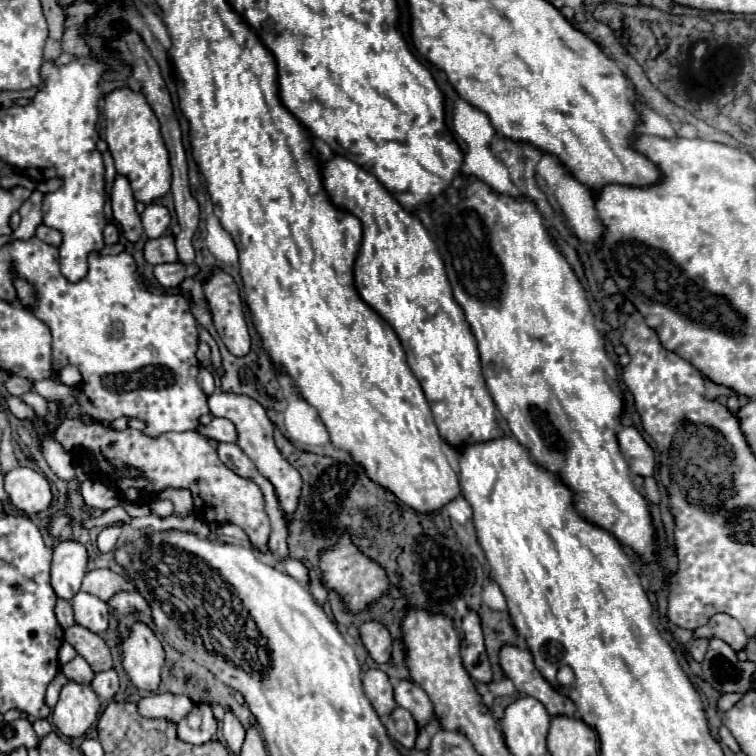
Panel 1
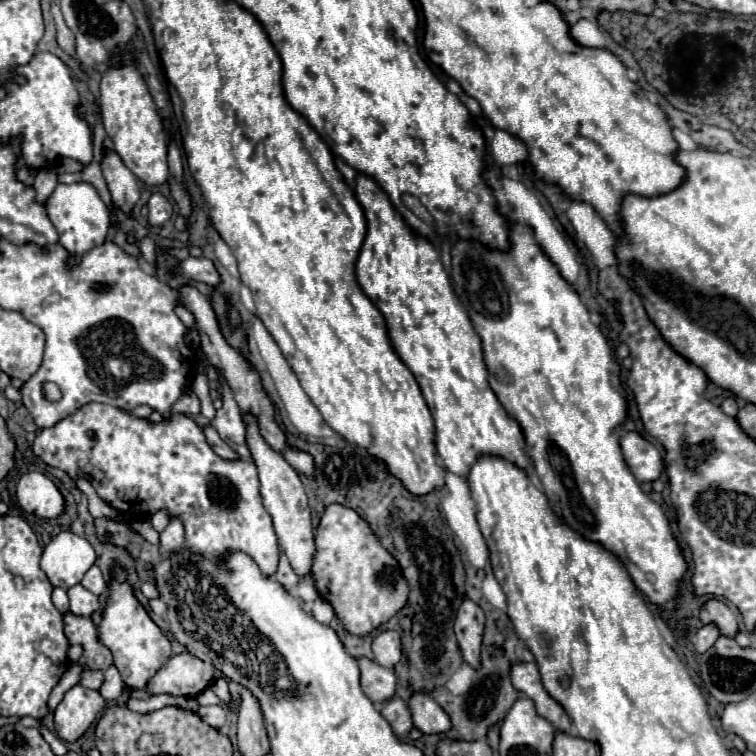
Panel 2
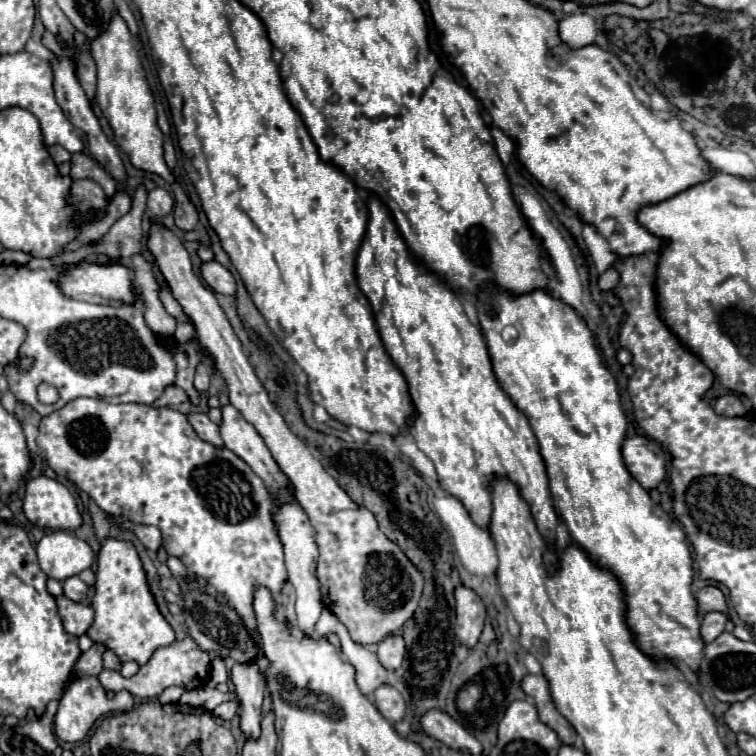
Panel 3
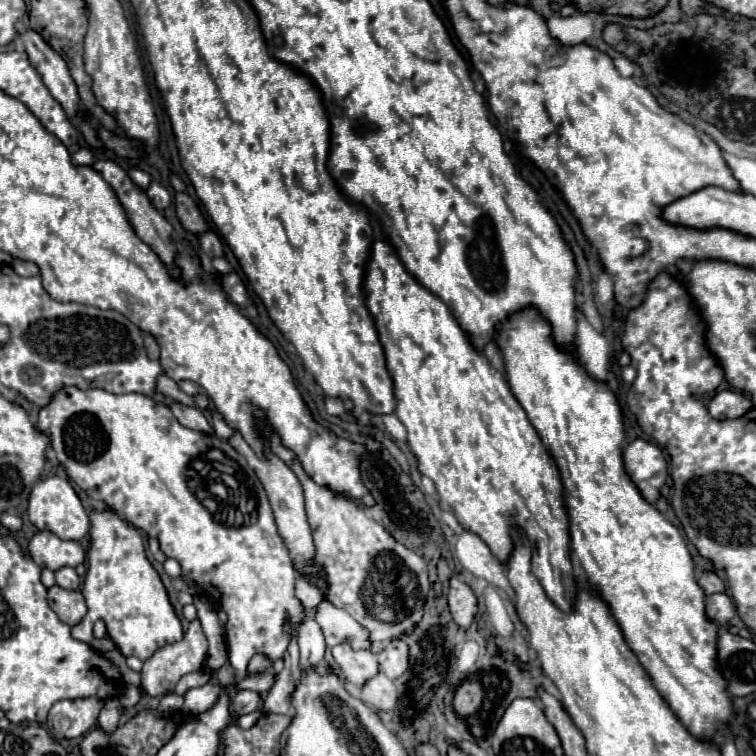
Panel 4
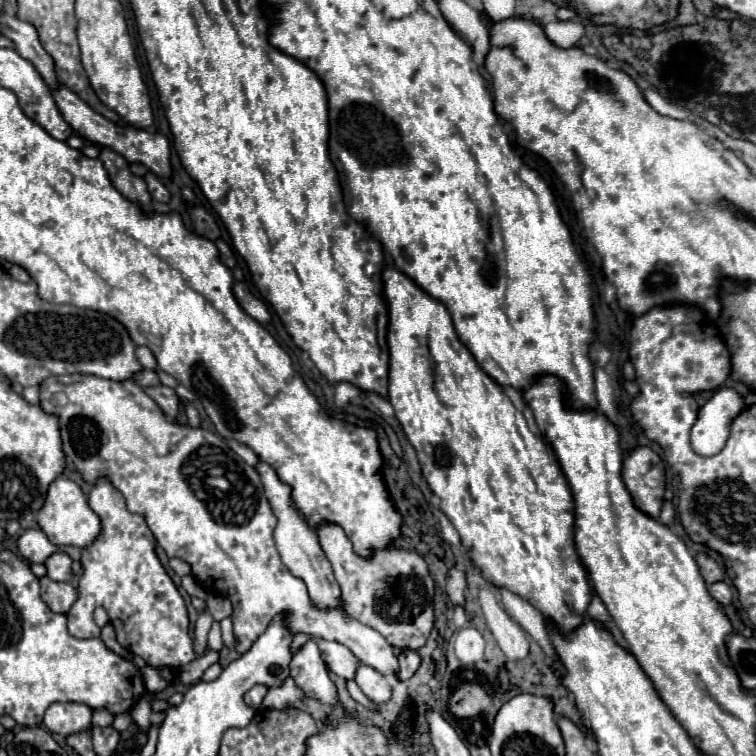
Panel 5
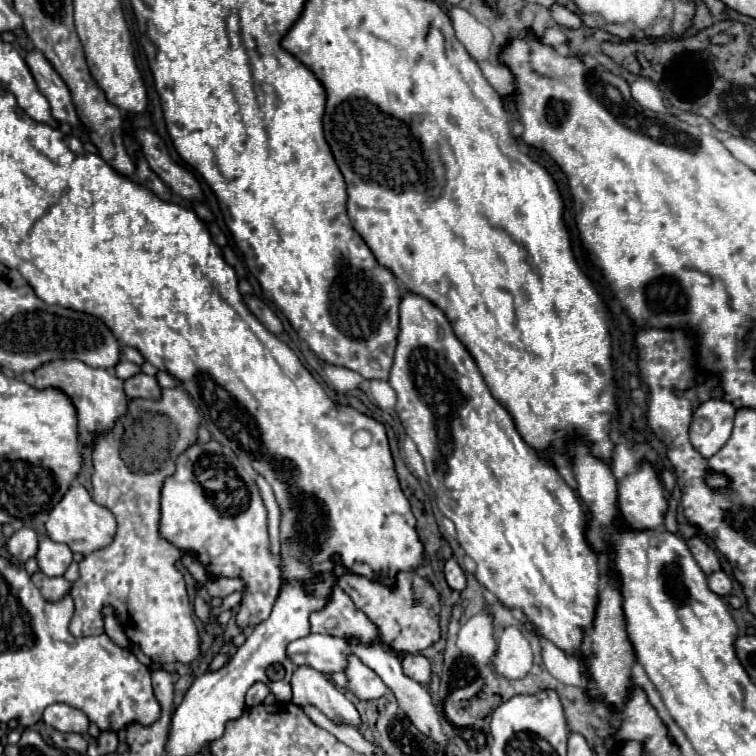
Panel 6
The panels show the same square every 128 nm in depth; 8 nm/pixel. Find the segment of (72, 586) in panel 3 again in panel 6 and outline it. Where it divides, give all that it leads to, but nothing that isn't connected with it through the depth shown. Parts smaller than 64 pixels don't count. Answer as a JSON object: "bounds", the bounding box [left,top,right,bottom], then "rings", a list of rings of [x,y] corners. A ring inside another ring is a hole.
{"bounds":[36,538,72,576],"rings":[[[48,538],[40,540],[40,548],[36,554],[38,566],[46,576],[64,576],[66,568],[72,562],[72,552],[66,544],[56,544]]]}

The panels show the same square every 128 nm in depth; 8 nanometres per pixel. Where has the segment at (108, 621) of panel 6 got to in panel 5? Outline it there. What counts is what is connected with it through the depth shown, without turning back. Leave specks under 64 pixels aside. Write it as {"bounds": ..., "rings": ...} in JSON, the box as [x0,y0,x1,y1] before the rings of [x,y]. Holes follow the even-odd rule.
{"bounds":[102,624,128,656],"rings":[[[106,624],[106,626],[102,628],[102,640],[104,640],[104,644],[106,644],[112,652],[116,652],[118,656],[126,656],[126,654],[128,654],[128,650],[126,650],[126,648],[122,648],[122,646],[116,642],[114,628],[112,628],[110,624]]]}

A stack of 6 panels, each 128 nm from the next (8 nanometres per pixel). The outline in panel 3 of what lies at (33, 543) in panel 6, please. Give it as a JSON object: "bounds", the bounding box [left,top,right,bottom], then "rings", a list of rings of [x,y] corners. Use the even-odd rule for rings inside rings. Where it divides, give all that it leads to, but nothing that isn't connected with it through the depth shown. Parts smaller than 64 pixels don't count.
{"bounds":[36,532,94,582],"rings":[[[70,532],[46,534],[38,542],[36,552],[44,574],[58,582],[64,582],[70,576],[78,576],[94,562],[92,548]]]}

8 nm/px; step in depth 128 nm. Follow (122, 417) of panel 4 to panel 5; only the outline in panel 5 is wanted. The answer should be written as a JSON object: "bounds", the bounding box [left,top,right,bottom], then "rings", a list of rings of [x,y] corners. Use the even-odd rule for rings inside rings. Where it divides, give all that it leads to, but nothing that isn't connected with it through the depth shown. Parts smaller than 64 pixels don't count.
{"bounds":[40,376,396,678],"rings":[[[52,376],[40,384],[40,406],[46,414],[58,416],[62,450],[70,456],[82,478],[88,484],[96,484],[98,478],[108,478],[124,496],[128,512],[146,520],[154,540],[170,558],[176,556],[190,564],[192,576],[202,586],[222,588],[222,594],[232,602],[230,618],[236,636],[234,650],[238,654],[248,652],[268,624],[276,616],[282,616],[292,636],[308,634],[312,638],[340,642],[350,648],[362,664],[376,668],[388,678],[396,676],[394,650],[374,628],[354,620],[340,608],[316,606],[308,596],[306,584],[284,568],[272,538],[276,516],[264,496],[260,476],[238,454],[234,454],[218,434],[168,420],[160,406],[136,382],[114,382],[96,376]]]}

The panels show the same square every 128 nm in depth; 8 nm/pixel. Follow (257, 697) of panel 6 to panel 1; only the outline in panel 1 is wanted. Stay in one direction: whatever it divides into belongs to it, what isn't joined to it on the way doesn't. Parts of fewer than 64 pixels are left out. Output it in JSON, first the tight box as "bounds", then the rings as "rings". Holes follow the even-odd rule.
{"bounds":[178,704,218,746],"rings":[[[198,704],[190,710],[190,714],[186,714],[178,722],[178,738],[188,744],[200,746],[214,738],[216,728],[218,728],[218,722],[212,716],[212,710],[204,704]]]}

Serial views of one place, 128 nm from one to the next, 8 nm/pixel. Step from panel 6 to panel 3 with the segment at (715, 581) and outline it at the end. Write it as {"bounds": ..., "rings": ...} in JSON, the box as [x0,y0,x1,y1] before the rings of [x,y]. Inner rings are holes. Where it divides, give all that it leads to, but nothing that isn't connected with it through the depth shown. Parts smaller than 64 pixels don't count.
{"bounds":[700,612,726,644],"rings":[[[708,612],[702,616],[702,626],[700,626],[700,634],[704,644],[710,644],[712,640],[716,640],[716,636],[720,636],[720,632],[724,632],[724,624],[726,624],[726,616],[720,612]]]}

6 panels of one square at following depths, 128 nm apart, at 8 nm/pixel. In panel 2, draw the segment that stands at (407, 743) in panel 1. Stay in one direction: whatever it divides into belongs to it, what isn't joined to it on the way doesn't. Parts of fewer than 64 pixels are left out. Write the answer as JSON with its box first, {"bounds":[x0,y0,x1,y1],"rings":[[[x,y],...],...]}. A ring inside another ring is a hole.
{"bounds":[382,696,414,738],"rings":[[[394,696],[386,704],[382,704],[382,716],[386,718],[386,722],[390,724],[392,732],[398,738],[406,738],[410,734],[410,730],[414,728],[412,714],[410,714],[406,702],[402,698],[398,698],[398,696]]]}

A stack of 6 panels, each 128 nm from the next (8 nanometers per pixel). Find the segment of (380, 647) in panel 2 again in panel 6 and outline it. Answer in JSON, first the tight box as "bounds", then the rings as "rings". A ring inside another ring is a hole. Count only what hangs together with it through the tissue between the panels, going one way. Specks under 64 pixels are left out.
{"bounds":[402,654,430,686],"rings":[[[406,654],[402,658],[402,668],[404,674],[416,682],[424,686],[430,682],[430,662],[422,654]]]}

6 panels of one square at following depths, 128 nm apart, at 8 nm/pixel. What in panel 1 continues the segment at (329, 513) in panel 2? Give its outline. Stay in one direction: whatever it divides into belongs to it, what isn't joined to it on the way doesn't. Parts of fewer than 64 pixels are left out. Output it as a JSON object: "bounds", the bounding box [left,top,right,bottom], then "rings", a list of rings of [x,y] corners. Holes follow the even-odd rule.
{"bounds":[320,536,386,612],"rings":[[[344,536],[344,540],[340,540],[340,544],[336,544],[336,548],[322,552],[320,570],[322,570],[326,586],[336,590],[338,594],[342,594],[344,604],[354,612],[364,610],[368,604],[378,600],[380,594],[386,590],[384,570],[376,568],[376,564],[372,564],[366,556],[360,556],[358,548],[348,540],[348,536]]]}

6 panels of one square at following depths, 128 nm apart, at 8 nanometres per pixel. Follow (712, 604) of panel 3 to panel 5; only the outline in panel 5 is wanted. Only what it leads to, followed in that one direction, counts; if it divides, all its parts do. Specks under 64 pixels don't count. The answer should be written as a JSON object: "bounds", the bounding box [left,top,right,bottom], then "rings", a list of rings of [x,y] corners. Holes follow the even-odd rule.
{"bounds":[696,554,724,586],"rings":[[[698,554],[696,562],[698,562],[700,574],[702,574],[702,578],[704,578],[704,582],[708,586],[714,584],[714,582],[722,582],[724,580],[724,570],[712,558],[708,558],[706,554]]]}

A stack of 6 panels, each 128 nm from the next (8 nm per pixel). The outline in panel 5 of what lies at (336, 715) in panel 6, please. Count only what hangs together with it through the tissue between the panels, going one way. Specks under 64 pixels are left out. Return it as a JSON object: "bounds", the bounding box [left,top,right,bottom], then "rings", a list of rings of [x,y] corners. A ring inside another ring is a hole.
{"bounds":[290,638,336,708],"rings":[[[310,638],[298,654],[292,656],[290,676],[296,684],[310,696],[324,702],[330,708],[336,708],[336,686],[328,676],[328,668],[322,660],[320,648],[314,638]]]}

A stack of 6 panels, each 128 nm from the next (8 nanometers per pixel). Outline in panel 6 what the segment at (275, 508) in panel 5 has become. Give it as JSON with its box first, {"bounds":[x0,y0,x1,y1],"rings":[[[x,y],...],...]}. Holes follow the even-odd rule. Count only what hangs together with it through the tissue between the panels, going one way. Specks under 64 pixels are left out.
{"bounds":[310,584,378,644],"rings":[[[336,584],[330,590],[326,606],[310,614],[310,632],[340,638],[358,636],[366,644],[378,638],[378,628],[368,620],[364,612],[354,606],[350,596]]]}

